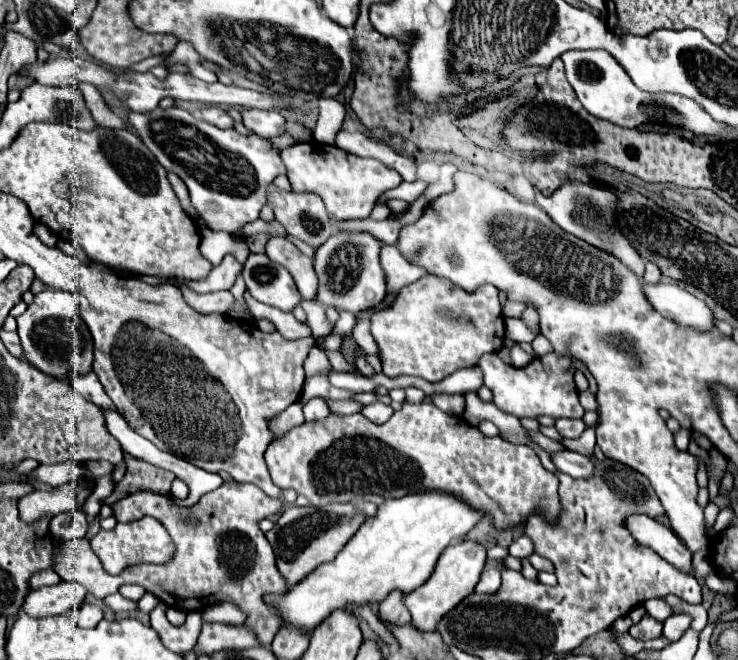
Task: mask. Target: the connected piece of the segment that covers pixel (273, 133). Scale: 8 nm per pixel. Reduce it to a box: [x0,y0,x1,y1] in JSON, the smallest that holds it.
[241,109,285,137]

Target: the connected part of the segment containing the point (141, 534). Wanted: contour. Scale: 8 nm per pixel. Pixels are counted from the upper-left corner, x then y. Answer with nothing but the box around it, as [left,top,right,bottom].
[91,517,173,575]

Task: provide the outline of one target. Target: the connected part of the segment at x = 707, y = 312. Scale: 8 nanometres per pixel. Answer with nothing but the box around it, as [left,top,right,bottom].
[643,283,715,331]

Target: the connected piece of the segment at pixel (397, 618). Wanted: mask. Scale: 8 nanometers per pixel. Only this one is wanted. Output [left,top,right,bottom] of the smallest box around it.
[379,591,411,625]

